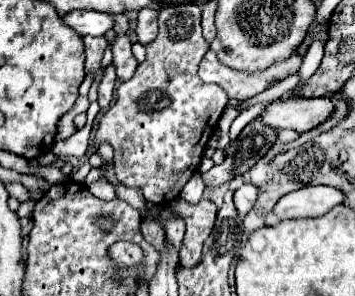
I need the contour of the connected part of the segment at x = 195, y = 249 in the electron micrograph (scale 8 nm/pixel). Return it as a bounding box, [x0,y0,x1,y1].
[171,198,217,268]

